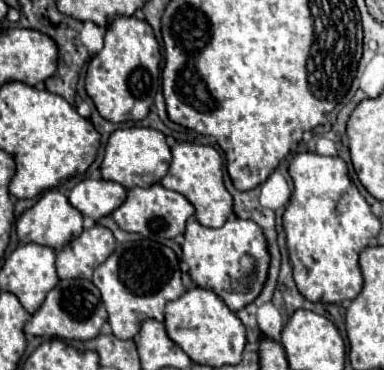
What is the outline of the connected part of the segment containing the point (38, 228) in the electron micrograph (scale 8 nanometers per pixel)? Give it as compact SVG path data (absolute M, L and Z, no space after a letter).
M48 190L30 210L26 210L20 216L20 220L16 222L16 232L22 244L36 242L54 250L62 250L70 240L74 240L82 232L82 214L68 202L68 198L62 192Z

